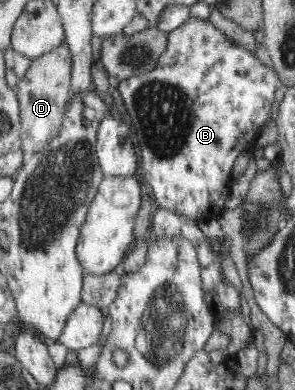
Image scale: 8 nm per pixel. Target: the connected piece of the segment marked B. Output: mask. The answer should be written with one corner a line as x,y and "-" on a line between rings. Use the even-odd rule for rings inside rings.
190,16
190,20
186,24
182,24
180,28
176,28
176,30
172,30
172,32
167,34
167,41
168,46
166,46
164,54
160,56
156,68
152,68
150,72
145,72
138,76
121,79
117,89
126,107
126,112
130,116
134,142
140,148
140,168
142,168
143,180
147,186
150,186
149,188
151,188
152,195
155,197
158,206
177,212
192,220
212,220
212,218
217,218
220,212
225,209
225,200
230,194
231,183
234,180
232,166
234,166
236,158
240,156
240,152
243,150
252,148
255,140
265,134
265,127
271,115
270,108
272,108
272,102
274,102
274,92
277,89
279,78
274,73
274,69
262,64
255,54
251,54
242,46
231,42
209,20
198,20
198,18

